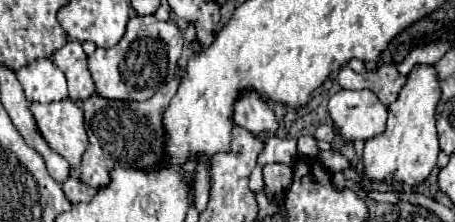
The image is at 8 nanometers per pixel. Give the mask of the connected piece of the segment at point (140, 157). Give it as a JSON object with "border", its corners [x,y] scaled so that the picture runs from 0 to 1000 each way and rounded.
{"border":[[[393,311],[389,347],[358,383],[327,455],[240,455],[218,428],[200,428],[191,455],[178,464],[187,509],[187,581],[196,617],[196,653],[182,689],[178,743],[156,752],[152,788],[182,815],[187,833],[213,851],[240,824],[240,761],[244,752],[301,752],[327,761],[349,743],[358,716],[358,644],[363,590],[354,563],[354,509],[371,473],[376,437],[393,392],[393,356],[402,311]]]}

